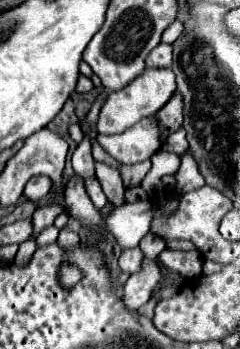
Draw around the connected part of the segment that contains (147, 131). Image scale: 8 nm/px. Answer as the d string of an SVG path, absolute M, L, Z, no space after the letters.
M144 118L116 136L98 136L102 148L122 164L135 164L150 159L161 149L160 130L152 118Z

